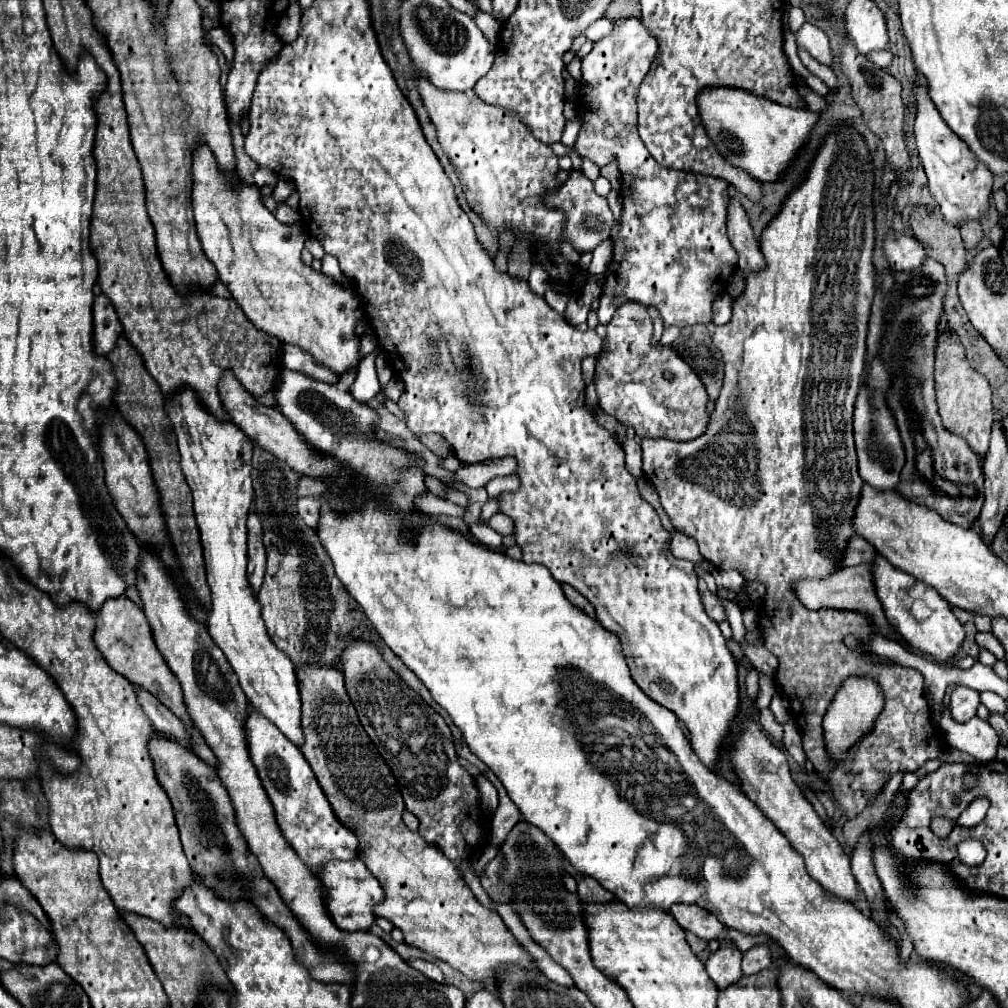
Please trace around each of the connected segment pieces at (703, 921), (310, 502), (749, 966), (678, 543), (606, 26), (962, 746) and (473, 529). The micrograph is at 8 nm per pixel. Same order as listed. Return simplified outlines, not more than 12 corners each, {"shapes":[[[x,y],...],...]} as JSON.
{"shapes":[[[672,905],[670,913],[684,931],[706,941],[724,925],[698,905]],[[302,497],[298,511],[308,527],[318,529],[318,497]],[[768,945],[744,953],[742,973],[754,975],[772,967]],[[678,533],[670,539],[674,557],[702,563],[696,541]],[[598,19],[586,29],[586,39],[598,41],[610,33],[610,19]],[[944,711],[950,747],[980,763],[996,757],[1000,737],[988,721],[956,723]],[[474,521],[468,529],[488,549],[502,547],[502,535]]]}

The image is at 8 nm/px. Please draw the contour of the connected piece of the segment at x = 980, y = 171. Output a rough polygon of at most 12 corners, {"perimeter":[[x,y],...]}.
{"perimeter":[[926,83],[910,87],[914,137],[944,219],[980,219],[990,169],[944,123]]}

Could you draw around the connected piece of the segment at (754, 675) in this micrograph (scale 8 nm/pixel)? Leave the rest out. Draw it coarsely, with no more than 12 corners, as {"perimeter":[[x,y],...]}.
{"perimeter":[[758,671],[746,675],[746,693],[754,701],[758,695]]}

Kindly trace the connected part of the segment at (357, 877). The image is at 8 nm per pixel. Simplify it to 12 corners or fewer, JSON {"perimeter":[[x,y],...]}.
{"perimeter":[[330,861],[316,877],[342,931],[368,931],[384,891],[366,865]]}

